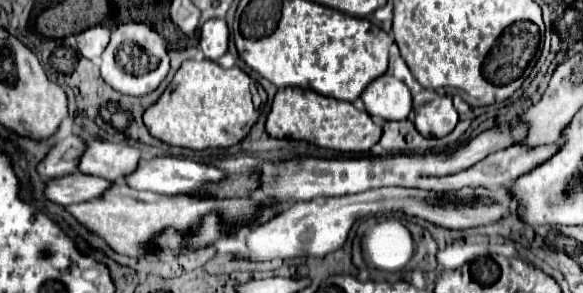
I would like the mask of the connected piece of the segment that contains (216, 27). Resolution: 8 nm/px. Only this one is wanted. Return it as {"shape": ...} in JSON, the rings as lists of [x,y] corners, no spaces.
{"shape":[[[209,19],[203,23],[199,47],[205,59],[217,61],[221,55],[225,55],[227,43],[229,43],[229,29],[225,19]]]}

